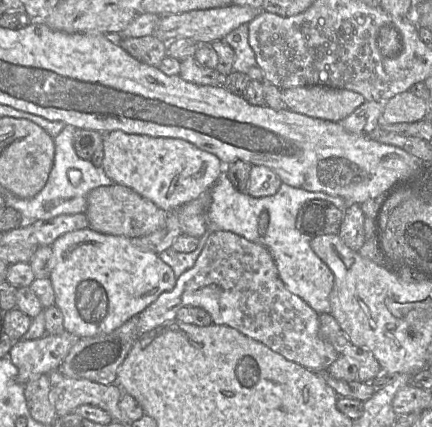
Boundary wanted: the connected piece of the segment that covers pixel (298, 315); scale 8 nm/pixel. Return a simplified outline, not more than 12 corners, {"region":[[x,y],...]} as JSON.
{"region":[[211,227],[139,335],[203,308],[287,360],[339,357],[269,250]]}

